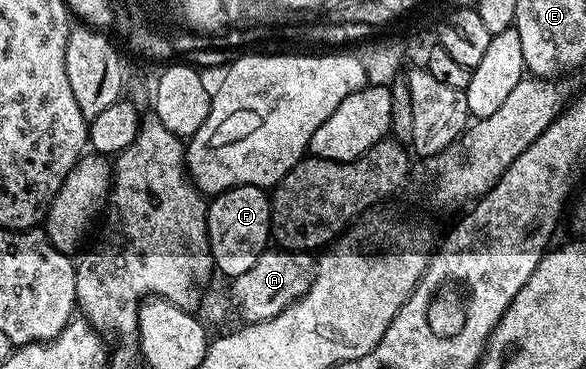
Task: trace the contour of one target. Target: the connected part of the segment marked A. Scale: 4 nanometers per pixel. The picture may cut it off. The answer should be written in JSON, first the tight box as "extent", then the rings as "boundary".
{"extent":[230,246,313,324],"boundary":[[[271,246],[261,254],[261,258],[257,258],[257,262],[253,262],[253,266],[249,266],[249,270],[245,270],[245,274],[237,274],[233,277],[230,281],[232,296],[230,299],[233,304],[233,299],[235,299],[235,304],[239,307],[240,321],[248,324],[265,322],[269,318],[277,318],[277,314],[281,314],[281,310],[285,310],[293,302],[297,302],[297,298],[304,296],[311,285],[312,275],[313,256],[311,252],[292,252],[289,248]]]}

